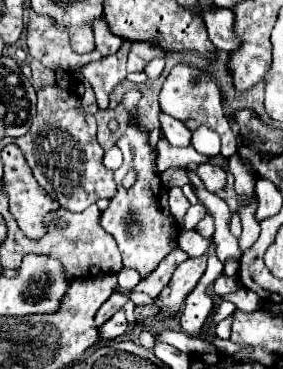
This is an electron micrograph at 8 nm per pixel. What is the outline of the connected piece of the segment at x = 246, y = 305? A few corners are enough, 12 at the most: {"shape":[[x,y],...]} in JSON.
{"shape":[[241,287],[217,299],[231,301],[239,311],[261,307],[257,293]]}

